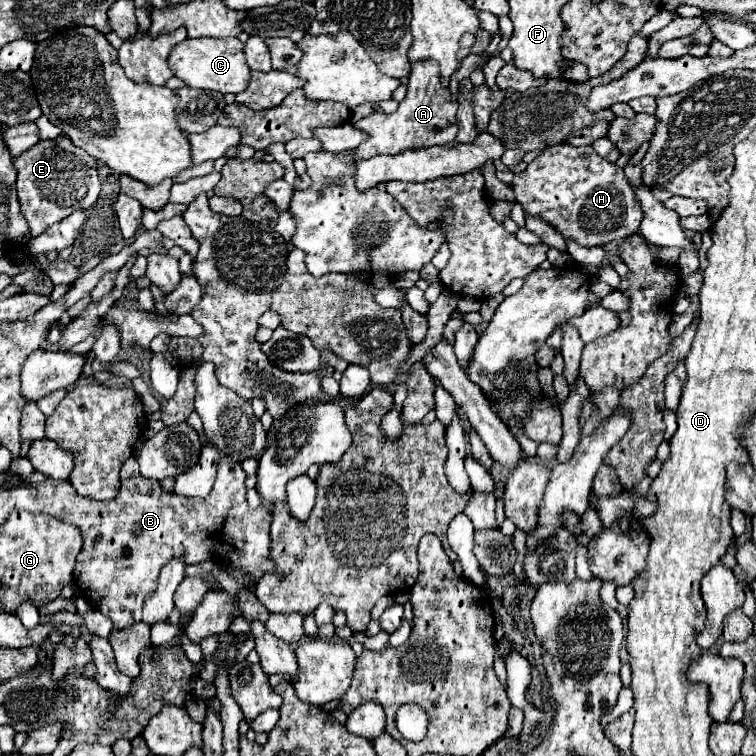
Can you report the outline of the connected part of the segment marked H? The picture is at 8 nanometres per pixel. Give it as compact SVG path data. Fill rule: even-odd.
M557 144L545 148L523 172L515 174L513 190L517 202L521 202L529 214L541 216L563 236L573 236L577 244L603 246L631 236L641 224L641 220L637 220L637 198L623 168L597 156L591 146Z

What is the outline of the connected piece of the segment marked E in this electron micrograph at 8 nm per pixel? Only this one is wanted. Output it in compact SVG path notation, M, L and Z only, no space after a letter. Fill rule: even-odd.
M69 136L55 140L39 140L33 148L13 158L19 172L17 194L23 216L31 226L31 234L45 232L51 224L61 222L75 210L85 210L97 202L101 182L97 178L97 160L83 148L75 146Z

